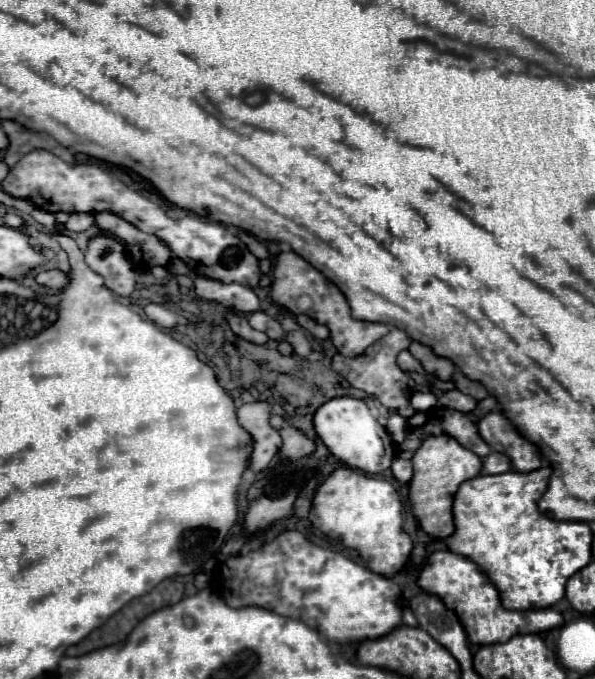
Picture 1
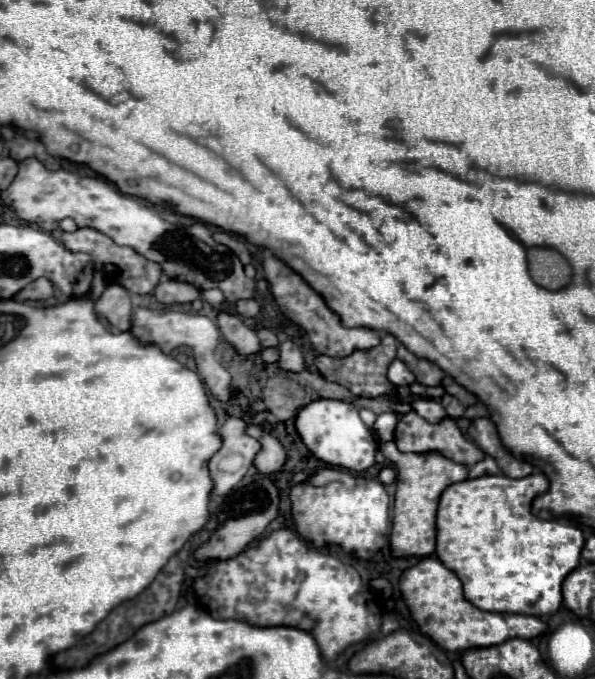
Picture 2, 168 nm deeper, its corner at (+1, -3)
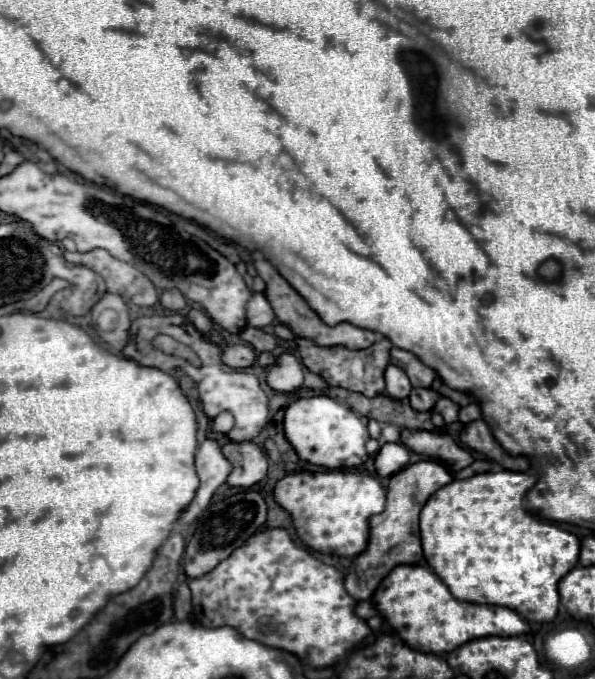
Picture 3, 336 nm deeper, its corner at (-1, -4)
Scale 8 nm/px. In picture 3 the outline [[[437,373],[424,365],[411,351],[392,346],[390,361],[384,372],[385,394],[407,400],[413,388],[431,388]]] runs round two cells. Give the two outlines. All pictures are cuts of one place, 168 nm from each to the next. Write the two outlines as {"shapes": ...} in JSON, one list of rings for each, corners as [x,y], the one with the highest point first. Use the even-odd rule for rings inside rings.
{"shapes":[[[[395,346],[390,348],[389,364],[404,370],[413,388],[431,388],[434,378],[437,377],[437,373],[424,365],[411,351]]],[[[389,364],[384,372],[385,394],[393,399],[407,400],[410,392],[413,391],[413,385],[410,384],[404,370],[396,365]]]]}

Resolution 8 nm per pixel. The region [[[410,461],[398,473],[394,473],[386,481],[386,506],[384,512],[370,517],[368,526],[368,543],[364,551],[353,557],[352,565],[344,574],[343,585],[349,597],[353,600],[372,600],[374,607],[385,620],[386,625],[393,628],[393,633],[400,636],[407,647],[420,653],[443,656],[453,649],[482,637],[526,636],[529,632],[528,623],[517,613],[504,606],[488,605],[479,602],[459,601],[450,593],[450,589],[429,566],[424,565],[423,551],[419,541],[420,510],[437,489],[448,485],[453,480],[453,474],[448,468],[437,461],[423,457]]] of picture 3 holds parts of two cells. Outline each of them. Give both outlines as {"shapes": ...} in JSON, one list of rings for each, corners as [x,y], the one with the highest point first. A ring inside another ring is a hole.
{"shapes":[[[[423,457],[410,461],[398,473],[394,473],[386,481],[386,506],[384,512],[370,517],[368,526],[368,543],[364,551],[353,557],[352,565],[344,574],[343,585],[353,600],[371,600],[377,586],[388,573],[398,565],[419,565],[424,563],[423,551],[419,541],[420,510],[437,489],[448,485],[453,474],[437,461]]],[[[398,565],[380,582],[371,597],[374,607],[407,647],[420,653],[443,656],[482,637],[526,636],[528,623],[504,606],[459,601],[429,566]]]]}

